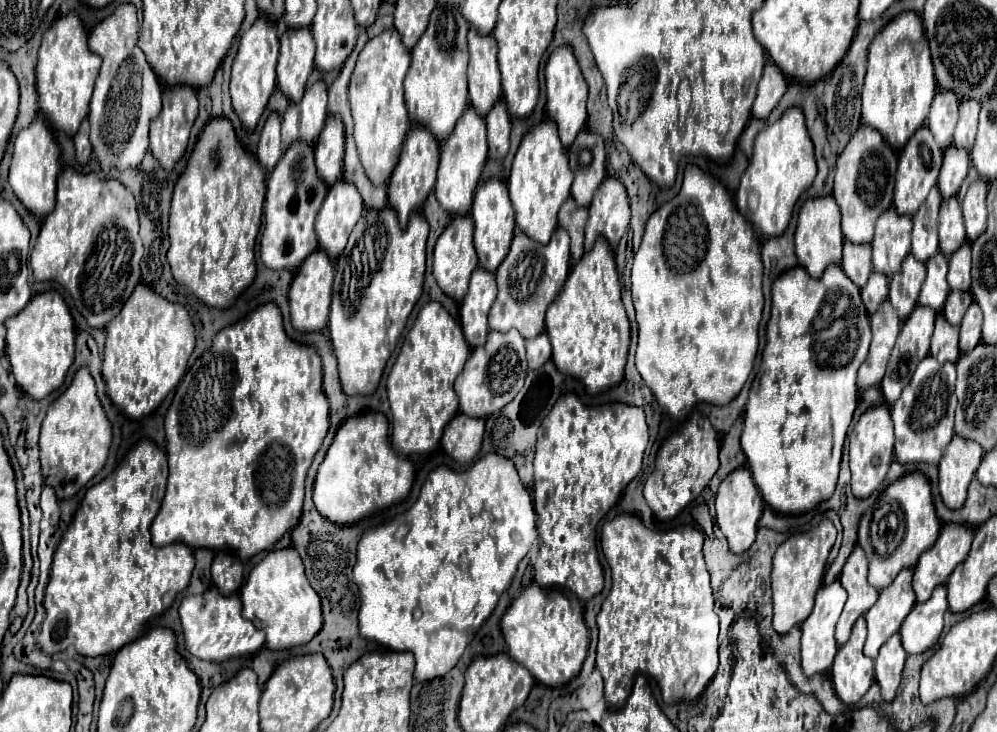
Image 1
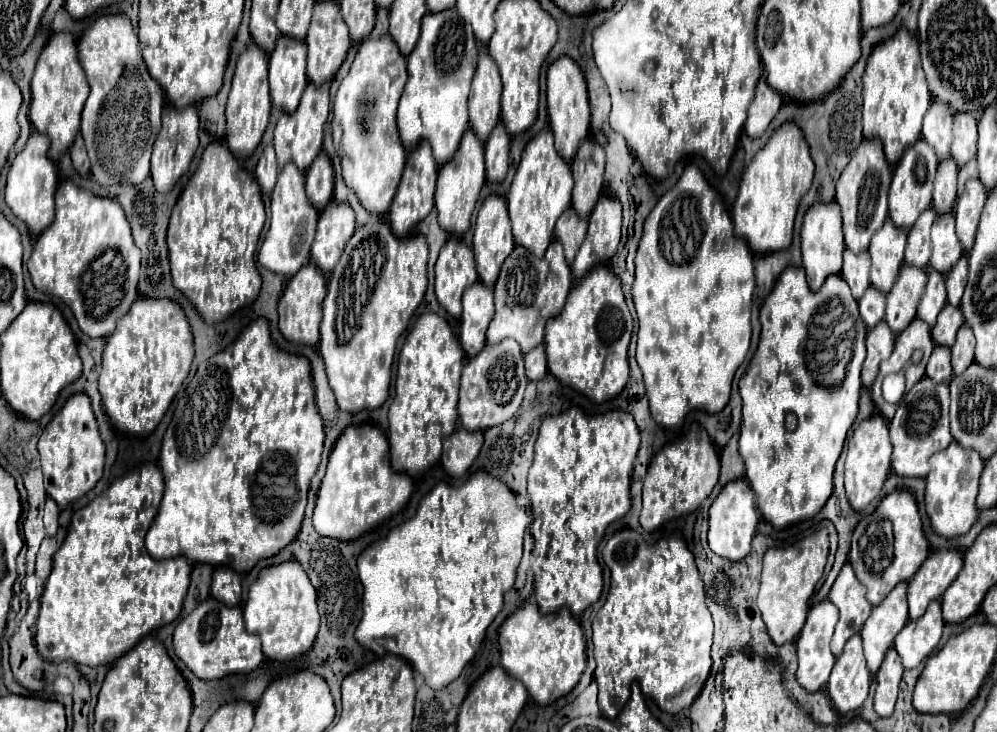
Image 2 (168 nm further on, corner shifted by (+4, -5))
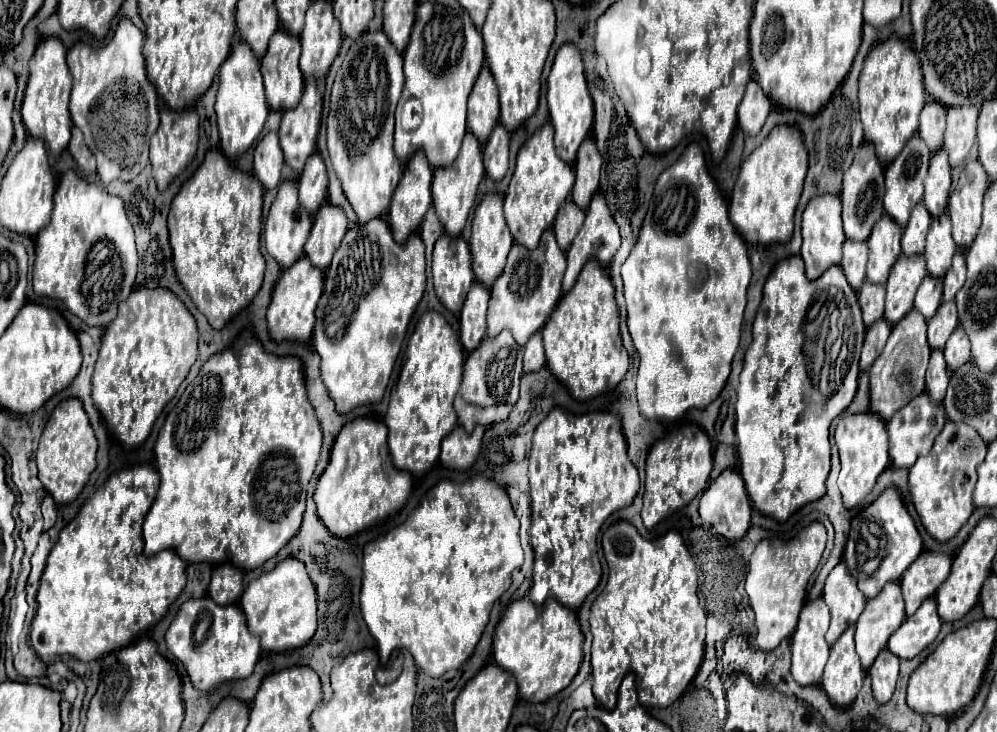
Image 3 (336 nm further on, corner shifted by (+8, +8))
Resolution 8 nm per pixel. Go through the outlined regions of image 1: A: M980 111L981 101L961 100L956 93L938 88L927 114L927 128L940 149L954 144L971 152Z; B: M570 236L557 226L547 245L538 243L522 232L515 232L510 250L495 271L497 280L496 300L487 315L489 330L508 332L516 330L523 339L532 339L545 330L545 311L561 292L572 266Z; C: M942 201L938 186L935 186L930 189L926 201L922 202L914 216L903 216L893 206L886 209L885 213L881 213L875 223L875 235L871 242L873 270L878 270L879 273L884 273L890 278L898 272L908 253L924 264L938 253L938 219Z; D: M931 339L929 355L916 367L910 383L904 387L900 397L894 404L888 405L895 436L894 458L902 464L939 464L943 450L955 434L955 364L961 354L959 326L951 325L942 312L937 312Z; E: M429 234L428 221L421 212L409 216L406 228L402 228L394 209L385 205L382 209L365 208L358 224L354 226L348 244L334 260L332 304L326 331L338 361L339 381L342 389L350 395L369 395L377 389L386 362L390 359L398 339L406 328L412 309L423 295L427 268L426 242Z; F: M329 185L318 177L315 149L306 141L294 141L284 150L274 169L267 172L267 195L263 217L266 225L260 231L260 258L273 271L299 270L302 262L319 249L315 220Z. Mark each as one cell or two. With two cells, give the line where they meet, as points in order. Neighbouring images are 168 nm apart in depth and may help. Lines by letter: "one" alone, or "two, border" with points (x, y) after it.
A: two, border (961, 100), (958, 104), (958, 117), (953, 130), (953, 143)
B: one
C: two, border (911, 216), (910, 234), (911, 252)
D: two, border (929, 355), (940, 362), (951, 361), (954, 364)
E: one
F: one

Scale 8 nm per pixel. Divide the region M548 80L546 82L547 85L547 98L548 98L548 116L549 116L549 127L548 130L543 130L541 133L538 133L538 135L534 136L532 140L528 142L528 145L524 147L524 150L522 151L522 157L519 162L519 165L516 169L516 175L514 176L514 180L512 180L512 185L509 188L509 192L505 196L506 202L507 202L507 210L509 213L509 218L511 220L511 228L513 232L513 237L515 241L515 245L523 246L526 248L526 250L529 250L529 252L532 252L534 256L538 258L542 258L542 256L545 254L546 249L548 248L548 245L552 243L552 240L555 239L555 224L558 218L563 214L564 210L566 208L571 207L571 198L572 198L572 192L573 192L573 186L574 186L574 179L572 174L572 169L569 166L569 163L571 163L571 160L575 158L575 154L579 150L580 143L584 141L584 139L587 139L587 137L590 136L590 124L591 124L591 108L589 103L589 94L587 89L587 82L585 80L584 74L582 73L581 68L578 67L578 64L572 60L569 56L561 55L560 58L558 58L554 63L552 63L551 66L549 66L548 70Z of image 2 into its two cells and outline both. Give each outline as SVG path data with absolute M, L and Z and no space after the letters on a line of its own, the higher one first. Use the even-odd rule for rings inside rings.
M561 55L548 70L547 98L548 98L548 130L553 133L558 155L567 163L575 158L580 143L590 136L591 108L587 82L578 64L569 56Z
M550 130L534 136L522 151L509 192L505 196L515 245L523 246L534 256L542 258L548 245L555 239L555 224L566 208L571 207L574 186L572 169L555 147Z

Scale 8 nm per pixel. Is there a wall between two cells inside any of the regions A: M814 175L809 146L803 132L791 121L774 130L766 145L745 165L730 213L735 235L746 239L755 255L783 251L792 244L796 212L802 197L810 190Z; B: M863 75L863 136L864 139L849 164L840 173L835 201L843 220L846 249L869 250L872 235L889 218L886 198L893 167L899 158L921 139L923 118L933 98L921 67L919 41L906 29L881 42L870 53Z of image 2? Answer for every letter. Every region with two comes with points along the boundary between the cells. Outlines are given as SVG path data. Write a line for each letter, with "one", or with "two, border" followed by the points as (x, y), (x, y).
A: one
B: two, border (864, 138), (875, 138), (881, 144), (885, 160), (892, 167)

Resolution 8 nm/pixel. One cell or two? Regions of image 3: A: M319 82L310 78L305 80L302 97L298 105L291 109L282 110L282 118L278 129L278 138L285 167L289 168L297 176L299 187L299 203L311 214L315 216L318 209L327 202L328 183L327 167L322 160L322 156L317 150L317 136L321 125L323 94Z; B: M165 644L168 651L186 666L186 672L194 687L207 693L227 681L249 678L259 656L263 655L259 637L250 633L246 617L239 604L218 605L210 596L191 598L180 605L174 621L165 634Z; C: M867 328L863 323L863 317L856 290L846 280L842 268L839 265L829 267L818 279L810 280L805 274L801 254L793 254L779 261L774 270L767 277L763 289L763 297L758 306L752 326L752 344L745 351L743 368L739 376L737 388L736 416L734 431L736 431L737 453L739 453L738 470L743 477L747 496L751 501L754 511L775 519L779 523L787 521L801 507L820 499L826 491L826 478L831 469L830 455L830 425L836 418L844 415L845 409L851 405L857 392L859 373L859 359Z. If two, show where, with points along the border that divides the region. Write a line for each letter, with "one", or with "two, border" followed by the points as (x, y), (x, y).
A: two, border (316, 150), (308, 157), (304, 162), (302, 170), (296, 175)
B: one
C: one

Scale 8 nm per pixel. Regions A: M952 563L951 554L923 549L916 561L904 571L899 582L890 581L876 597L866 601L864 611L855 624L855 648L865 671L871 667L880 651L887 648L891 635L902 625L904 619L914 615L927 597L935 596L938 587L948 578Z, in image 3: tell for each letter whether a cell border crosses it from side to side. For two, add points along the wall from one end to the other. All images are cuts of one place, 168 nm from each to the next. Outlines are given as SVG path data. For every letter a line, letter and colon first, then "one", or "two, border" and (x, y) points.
A: two, border (899, 582), (903, 599), (906, 616)

